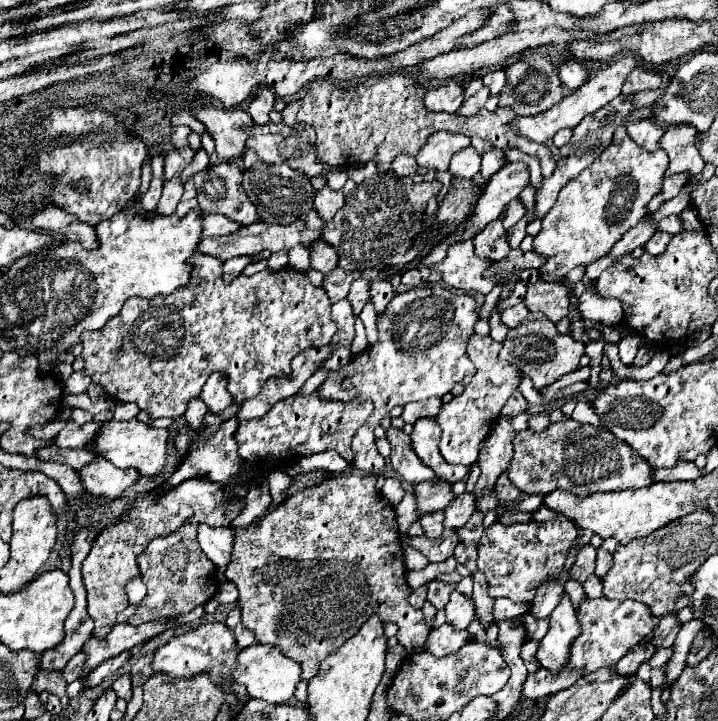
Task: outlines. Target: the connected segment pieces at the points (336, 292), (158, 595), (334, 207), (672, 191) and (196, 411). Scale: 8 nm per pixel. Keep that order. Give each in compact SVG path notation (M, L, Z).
M335 268L331 274L325 276L323 288L327 290L331 302L337 302L337 300L347 296L347 288L349 288L353 278L365 278L367 280L367 274L359 274L359 270L349 272L349 270L343 270L343 268Z
M185 524L175 534L155 538L143 554L139 554L137 562L141 568L141 578L147 586L147 596L139 602L137 612L129 618L129 624L145 624L151 618L169 618L177 614L191 612L195 606L211 600L219 588L217 568L205 554L201 552L197 538L197 524Z
M323 188L315 194L315 210L319 212L319 218L325 222L335 216L335 212L343 206L343 202L345 202L343 190Z
M677 174L677 176L671 176L671 178L665 178L663 182L663 190L661 190L661 196L663 196L663 202L671 200L673 196L679 194L679 190L689 182L689 174Z
M193 398L187 406L185 412L185 420L189 422L189 426L195 430L195 436L199 436L199 428L203 424L204 416L208 412L207 406L200 398Z

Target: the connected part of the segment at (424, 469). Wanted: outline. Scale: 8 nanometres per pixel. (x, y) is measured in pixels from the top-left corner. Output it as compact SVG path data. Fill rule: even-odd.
M391 426L387 430L387 440L391 442L391 458L389 460L401 480L405 480L409 484L437 480L434 472L417 458L415 450L411 446L411 438L403 430Z

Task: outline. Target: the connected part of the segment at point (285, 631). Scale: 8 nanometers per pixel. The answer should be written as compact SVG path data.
M341 474L335 480L321 482L285 498L255 524L231 528L235 540L225 576L239 588L241 622L255 634L257 642L277 646L299 662L303 680L313 678L319 664L357 634L361 624L375 612L383 622L395 622L399 626L397 640L409 654L423 650L429 636L423 614L407 602L411 588L405 582L403 548L397 538L395 512L393 506L377 494L375 480L373 474Z

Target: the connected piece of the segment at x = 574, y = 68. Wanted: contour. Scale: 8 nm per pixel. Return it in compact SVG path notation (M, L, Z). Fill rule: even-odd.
M565 60L559 68L559 78L563 86L567 86L569 90L577 90L587 80L587 70L575 60Z

